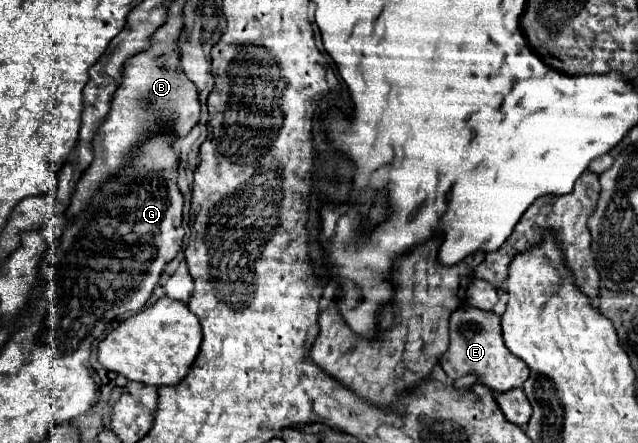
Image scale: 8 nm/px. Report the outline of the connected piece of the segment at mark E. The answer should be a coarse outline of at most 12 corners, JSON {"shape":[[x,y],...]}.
{"shape":[[459,306],[439,364],[477,374],[499,392],[521,388],[529,366],[503,344],[495,312]]}

